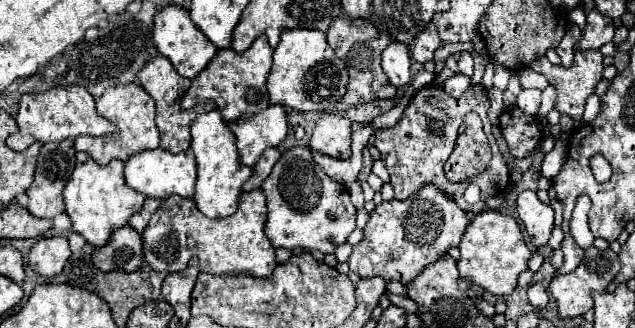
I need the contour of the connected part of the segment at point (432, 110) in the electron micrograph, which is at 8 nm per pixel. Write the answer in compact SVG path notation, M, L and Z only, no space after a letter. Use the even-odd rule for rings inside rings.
M430 84L422 90L418 90L402 114L402 118L398 120L398 124L394 128L388 128L388 130L378 130L374 134L374 146L380 150L380 156L386 164L386 170L390 174L390 184L394 186L394 192L396 192L396 200L406 200L412 192L416 192L424 182L432 182L436 184L438 188L444 188L448 194L452 194L452 200L464 210L464 212L472 212L472 214L478 214L482 208L484 208L484 200L488 196L494 196L496 192L502 194L504 188L508 188L510 184L510 174L508 174L508 166L500 154L500 148L496 144L496 138L492 136L492 130L490 130L490 120L486 116L488 112L488 106L490 106L490 100L486 96L486 90L476 84L476 86L470 86L462 98L452 98L444 92L444 88L440 84ZM468 112L480 112L480 118L484 122L484 132L488 134L488 142L490 142L490 148L492 148L492 162L490 162L490 176L486 172L482 172L480 176L474 176L474 178L468 178L464 182L450 182L444 174L444 162L448 160L452 148L454 148L454 142L456 142L456 134L458 134L458 128L464 120L464 116ZM470 182L478 182L480 184L480 190L482 190L482 200L478 204L468 204L464 202L462 198L462 192L464 192L464 186L470 184Z

